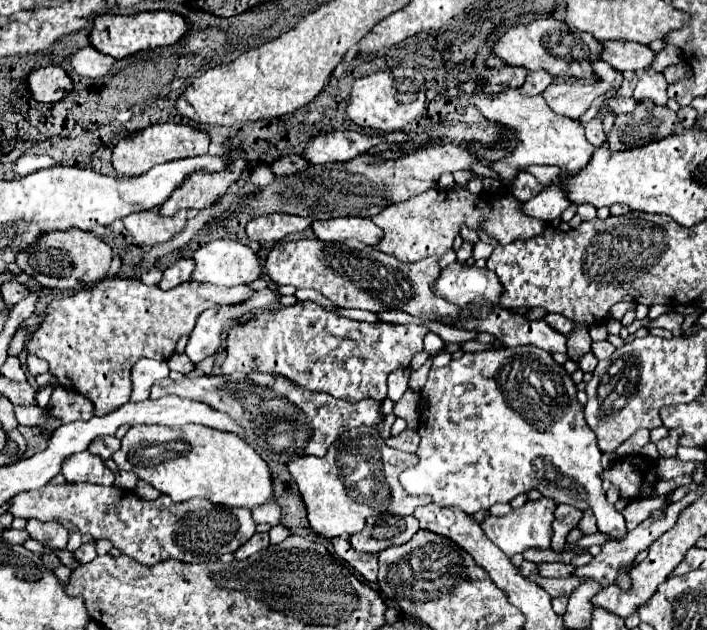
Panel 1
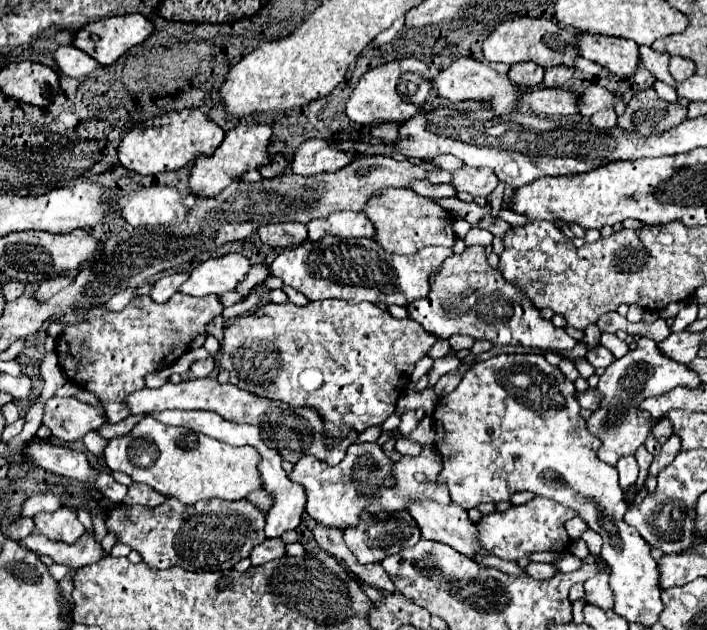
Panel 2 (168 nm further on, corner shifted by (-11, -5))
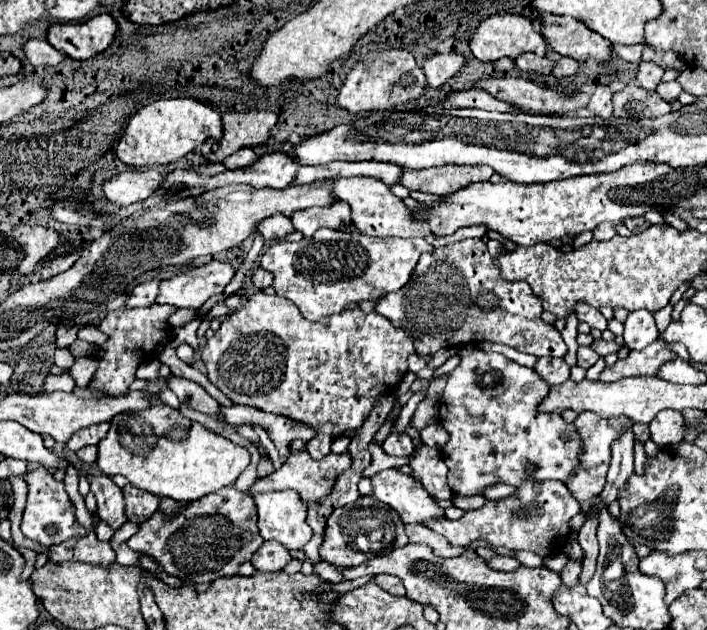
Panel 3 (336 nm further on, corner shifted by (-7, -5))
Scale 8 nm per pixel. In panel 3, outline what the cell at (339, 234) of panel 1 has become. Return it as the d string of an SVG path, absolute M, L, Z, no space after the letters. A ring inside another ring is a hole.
M336 201L336 205L328 207L312 207L302 209L300 213L292 213L292 223L306 237L312 237L318 229L340 229L342 225L350 225L350 209L346 201Z

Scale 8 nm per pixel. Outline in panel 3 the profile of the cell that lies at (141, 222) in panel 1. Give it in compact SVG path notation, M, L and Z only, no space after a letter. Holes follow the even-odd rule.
M128 169L104 181L104 195L112 203L128 207L154 195L160 189L160 181L162 175L154 169Z

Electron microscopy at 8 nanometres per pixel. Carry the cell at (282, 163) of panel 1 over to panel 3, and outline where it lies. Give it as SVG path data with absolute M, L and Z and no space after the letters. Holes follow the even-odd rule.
M244 147L244 149L228 155L228 157L222 161L222 165L224 165L226 169L240 169L240 167L252 165L256 159L258 159L258 155L256 155L250 147Z

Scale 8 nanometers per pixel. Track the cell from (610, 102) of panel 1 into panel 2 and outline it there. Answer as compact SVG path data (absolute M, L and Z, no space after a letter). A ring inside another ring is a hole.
M592 85L580 97L580 113L590 117L590 115L598 113L600 109L614 109L616 103L618 103L616 95L612 95L608 89L604 89L600 85Z

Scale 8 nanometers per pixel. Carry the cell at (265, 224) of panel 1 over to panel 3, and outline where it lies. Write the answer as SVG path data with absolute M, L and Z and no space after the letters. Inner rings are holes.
M278 213L278 215L272 215L264 221L260 221L258 231L262 233L264 241L278 241L278 239L284 239L288 233L294 233L294 225L292 225L290 217L284 217Z

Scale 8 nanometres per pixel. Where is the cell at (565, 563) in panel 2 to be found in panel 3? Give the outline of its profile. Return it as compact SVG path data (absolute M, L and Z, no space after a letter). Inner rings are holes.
M514 551L514 559L520 561L520 565L524 567L540 567L542 559L530 551Z

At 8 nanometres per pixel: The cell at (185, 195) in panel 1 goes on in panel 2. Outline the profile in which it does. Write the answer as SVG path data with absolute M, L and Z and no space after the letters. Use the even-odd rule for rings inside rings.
M238 125L236 129L228 131L222 145L216 149L212 157L198 157L192 171L190 171L190 193L196 197L214 197L224 191L232 181L242 179L246 171L260 169L270 163L266 153L272 129L270 125Z

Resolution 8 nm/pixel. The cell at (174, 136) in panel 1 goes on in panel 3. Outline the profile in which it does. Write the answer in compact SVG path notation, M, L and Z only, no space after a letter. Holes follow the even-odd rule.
M158 99L144 105L128 123L116 155L120 161L132 167L150 167L174 163L186 157L192 149L202 145L206 139L222 137L220 113L196 99Z

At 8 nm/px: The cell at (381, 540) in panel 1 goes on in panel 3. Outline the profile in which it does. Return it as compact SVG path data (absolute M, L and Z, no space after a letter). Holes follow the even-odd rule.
M368 495L332 511L332 515L328 517L328 525L324 529L324 541L318 553L320 553L320 559L330 565L354 567L376 555L390 553L392 549L404 547L404 545L408 545L408 537L404 533L404 523L400 515L392 507Z

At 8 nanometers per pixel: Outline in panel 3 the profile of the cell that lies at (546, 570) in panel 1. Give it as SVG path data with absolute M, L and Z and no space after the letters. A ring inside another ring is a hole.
M494 555L492 559L486 561L486 565L490 569L496 569L496 571L514 571L514 569L520 567L520 563L514 557L508 557L508 555Z

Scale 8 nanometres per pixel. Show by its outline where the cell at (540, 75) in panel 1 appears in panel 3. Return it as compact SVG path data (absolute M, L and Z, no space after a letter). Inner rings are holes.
M560 57L556 61L556 67L552 69L552 75L556 79L562 79L562 77L568 77L568 75L574 75L578 71L578 67L580 67L580 63L574 61L572 57Z

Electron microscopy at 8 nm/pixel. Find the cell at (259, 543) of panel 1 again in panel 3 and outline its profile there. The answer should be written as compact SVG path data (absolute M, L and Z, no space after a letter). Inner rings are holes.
M264 541L262 547L254 553L254 557L250 561L258 571L274 573L274 571L282 571L292 561L292 557L280 543Z

